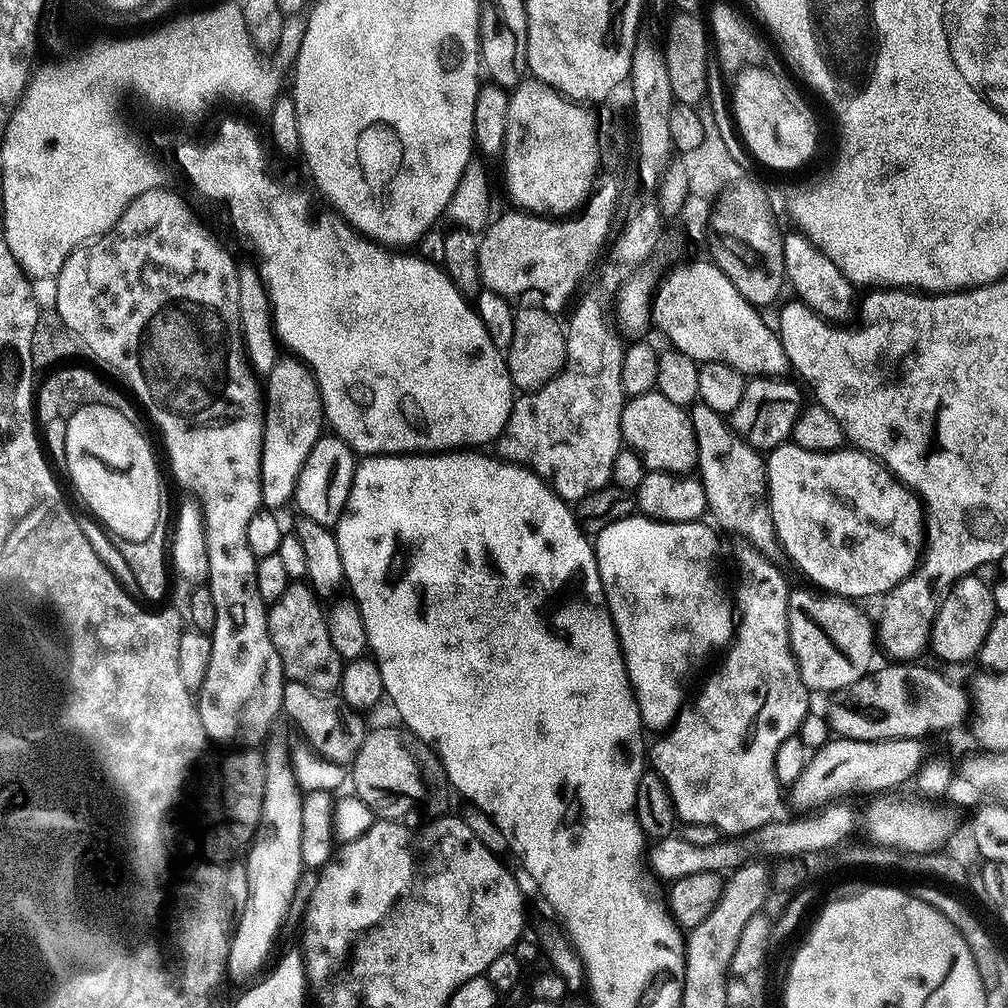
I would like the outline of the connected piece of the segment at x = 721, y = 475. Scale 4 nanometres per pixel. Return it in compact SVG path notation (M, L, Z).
M702 403L691 405L690 415L696 431L696 454L698 457L698 479L704 485L708 499L707 511L712 512L715 527L744 540L749 540L757 552L772 554L777 551L776 527L772 521L772 510L766 500L766 472L762 467L762 456L741 440L727 423L722 421L721 413L710 410Z

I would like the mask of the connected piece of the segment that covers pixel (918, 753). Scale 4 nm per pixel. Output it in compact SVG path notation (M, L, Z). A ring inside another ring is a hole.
M843 738L829 739L827 744L815 749L809 755L806 770L795 782L790 785L792 792L792 804L797 808L797 813L808 814L813 810L823 809L833 802L840 802L843 796L851 792L872 792L871 794L884 794L894 790L898 784L904 784L908 779L915 777L921 769L922 761L925 759L924 748L919 739L909 738L907 740L846 740Z

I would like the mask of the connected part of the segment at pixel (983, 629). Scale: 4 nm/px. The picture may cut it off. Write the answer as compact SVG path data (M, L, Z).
M979 575L964 576L956 581L951 588L947 589L948 596L939 601L936 609L936 618L932 621L932 635L930 637L930 652L933 652L940 660L945 660L948 664L960 664L963 660L968 660L977 655L990 630L990 626L995 622L998 615L996 607L996 593L984 580L979 580Z

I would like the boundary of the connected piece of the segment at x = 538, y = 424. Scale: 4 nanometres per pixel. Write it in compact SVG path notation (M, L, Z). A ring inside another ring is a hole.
M582 296L579 297L580 305L572 312L572 321L566 324L564 369L550 382L546 382L546 386L513 399L508 427L494 444L494 452L499 459L529 468L565 502L579 502L598 489L609 487L614 458L622 447L620 419L626 403L622 390L625 345L620 344L619 338L608 326L603 302L592 296Z

